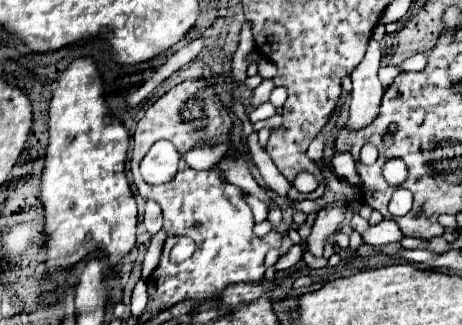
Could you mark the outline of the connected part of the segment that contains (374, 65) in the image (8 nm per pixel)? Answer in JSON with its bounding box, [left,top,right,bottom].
[347,39,383,129]

